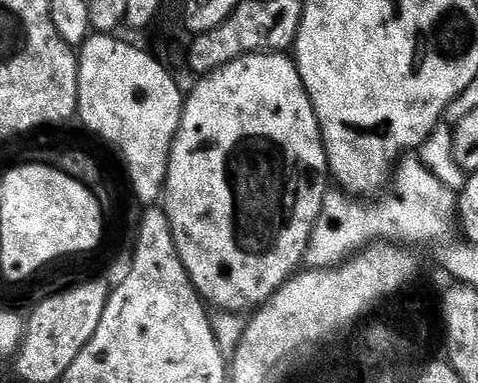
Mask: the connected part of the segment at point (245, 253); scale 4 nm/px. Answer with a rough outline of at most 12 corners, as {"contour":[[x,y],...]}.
{"contour":[[298,66],[203,75],[165,219],[203,301],[273,300],[328,191]]}

